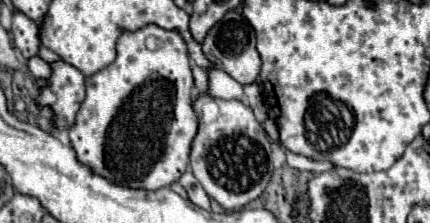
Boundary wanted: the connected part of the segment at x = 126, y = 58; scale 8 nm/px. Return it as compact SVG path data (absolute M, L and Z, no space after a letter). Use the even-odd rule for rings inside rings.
M149 24L149 26L145 26L137 32L123 32L117 40L115 62L111 62L107 68L99 70L97 74L85 78L87 96L85 96L77 116L75 116L75 124L69 128L69 140L71 140L71 146L77 154L77 160L81 164L87 164L95 174L99 174L99 176L103 176L103 178L107 178L113 184L119 184L123 188L165 188L165 186L177 182L181 178L181 174L187 170L191 144L193 144L195 132L199 128L199 118L195 116L195 110L193 110L193 86L195 86L195 82L193 82L193 76L191 76L191 60L189 60L189 54L187 54L187 46L177 32L163 30L155 24Z

